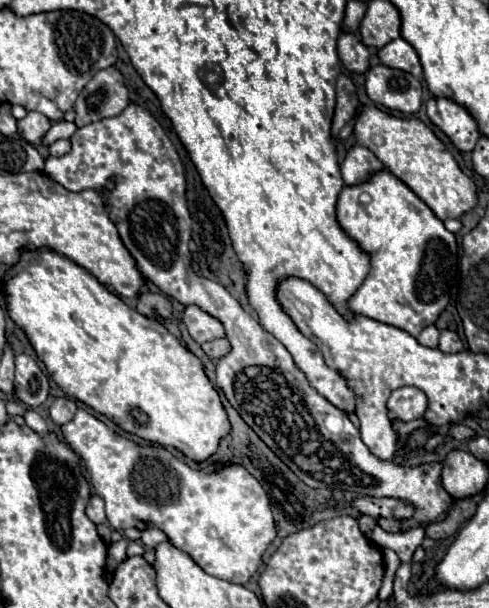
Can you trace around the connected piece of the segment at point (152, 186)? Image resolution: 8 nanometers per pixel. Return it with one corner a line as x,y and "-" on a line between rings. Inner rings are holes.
129,104
119,116
115,118
103,118
99,122
91,122
83,128
79,128
71,136
71,152
65,156
49,156
45,160
43,172
63,188
71,192
83,192
83,190
95,190
105,192
105,208
109,212
111,222
117,226
119,236
129,250
129,254
135,258
139,272
145,280
153,282
163,294
175,298
183,306
195,304
213,318
217,318
225,326
225,338
231,344
231,350
217,360
217,384
223,388
227,400
233,404
233,408
239,412
239,416
251,426
251,430
311,488
329,488
329,490
351,490
361,496
389,496
389,498
401,498
409,500
417,506
417,512
413,518
407,518
403,524
403,530
409,530
421,522
437,522
443,520
451,496
441,488
439,472
441,464
425,464
417,468
403,468
393,462
377,460
369,448
363,444
359,428
353,426
353,422
337,410
331,402
327,402
323,396
319,396
305,376
297,370
291,354
287,348
269,332
261,328
257,318
247,314
239,302
217,282
199,278
191,270
191,252
187,248
191,240
191,214
185,200
185,174
179,160
177,150
173,148
171,140
167,138
161,124
143,108
137,104
-
115,176
115,190
105,190
107,180

